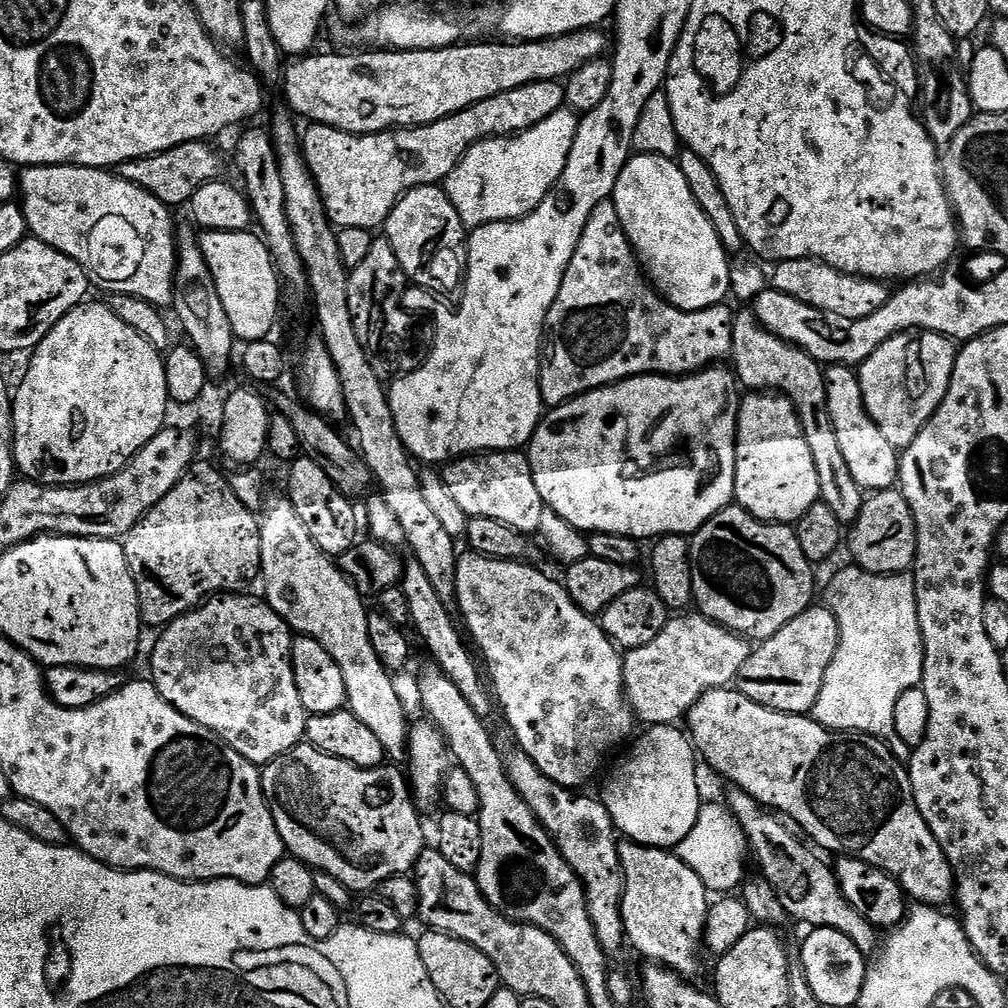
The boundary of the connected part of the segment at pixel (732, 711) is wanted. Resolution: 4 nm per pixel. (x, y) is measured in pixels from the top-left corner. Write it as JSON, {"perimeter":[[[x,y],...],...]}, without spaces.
{"perimeter":[[[732,686],[727,688],[711,688],[710,691],[704,692],[702,698],[698,698],[698,702],[694,702],[694,706],[688,711],[686,717],[686,725],[687,724],[689,728],[687,728],[687,731],[690,733],[690,739],[697,753],[702,757],[703,763],[705,760],[718,775],[725,776],[725,778],[729,780],[727,782],[729,785],[746,790],[746,794],[753,796],[754,799],[764,805],[765,808],[775,810],[777,813],[787,817],[787,819],[791,821],[791,823],[795,825],[817,849],[825,848],[828,852],[836,852],[835,855],[837,857],[849,856],[855,860],[861,860],[870,866],[874,866],[878,870],[882,870],[886,874],[890,874],[903,886],[905,893],[907,893],[913,901],[916,899],[916,902],[919,902],[921,905],[944,906],[947,900],[951,901],[953,899],[956,890],[956,876],[952,872],[950,862],[946,858],[942,846],[938,846],[938,838],[934,838],[930,826],[926,826],[926,822],[922,818],[922,814],[914,802],[912,780],[908,777],[907,767],[895,757],[895,754],[891,751],[888,744],[883,740],[880,740],[878,737],[868,736],[866,733],[838,732],[834,729],[828,729],[826,726],[820,725],[818,721],[814,720],[812,716],[808,714],[779,712],[773,708],[767,708],[758,702],[754,702],[750,698],[746,698],[746,694],[742,694]]]}

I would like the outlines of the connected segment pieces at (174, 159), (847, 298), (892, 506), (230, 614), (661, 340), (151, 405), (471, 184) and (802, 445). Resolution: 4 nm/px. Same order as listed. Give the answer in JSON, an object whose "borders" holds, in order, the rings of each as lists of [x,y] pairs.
{"borders":[[[[203,140],[186,142],[182,146],[174,146],[165,152],[153,156],[143,156],[137,160],[128,160],[119,165],[118,175],[126,182],[146,190],[154,198],[158,198],[166,205],[187,205],[192,195],[206,182],[214,182],[225,175],[224,164],[220,156],[211,148],[211,143]]],[[[782,260],[771,269],[770,284],[777,288],[782,294],[790,294],[790,298],[798,298],[798,302],[806,302],[806,306],[814,306],[814,310],[822,310],[826,314],[838,314],[841,318],[870,318],[874,310],[882,310],[886,306],[890,295],[890,288],[887,283],[879,280],[869,280],[863,276],[852,276],[848,272],[834,270],[828,264],[820,260]]],[[[889,490],[869,495],[864,501],[856,523],[851,525],[852,537],[846,544],[852,547],[851,558],[867,572],[904,574],[916,559],[916,523],[903,492]]],[[[217,594],[211,600],[204,601],[193,612],[179,616],[173,624],[167,625],[159,633],[159,636],[160,641],[152,648],[152,673],[150,673],[150,679],[158,690],[158,694],[162,694],[162,698],[166,698],[166,702],[170,702],[170,706],[174,706],[182,714],[186,714],[186,718],[206,726],[219,740],[226,742],[234,750],[238,750],[238,754],[242,754],[242,758],[246,758],[251,764],[263,766],[269,764],[274,758],[286,754],[305,739],[304,727],[308,724],[309,715],[302,706],[302,698],[298,698],[298,682],[294,682],[294,666],[292,665],[294,633],[288,623],[271,608],[267,600],[263,598],[255,600],[252,594]]],[[[612,199],[604,200],[598,206],[594,206],[594,214],[586,222],[586,230],[582,230],[582,238],[574,250],[574,258],[570,258],[570,266],[562,278],[562,286],[558,290],[558,298],[554,298],[554,306],[550,306],[548,317],[544,323],[546,335],[542,341],[542,359],[540,361],[540,396],[545,405],[555,406],[573,400],[583,392],[593,392],[596,388],[605,388],[608,384],[617,384],[620,380],[629,380],[632,376],[687,376],[693,372],[703,372],[706,368],[719,365],[727,361],[732,354],[734,342],[734,312],[728,309],[727,303],[715,304],[709,308],[703,308],[697,312],[683,312],[681,308],[675,308],[669,304],[659,292],[655,291],[646,279],[636,253],[632,251],[632,243],[626,238],[622,230],[622,222],[618,218],[618,210]]],[[[85,302],[70,310],[62,322],[42,338],[42,342],[31,353],[32,361],[28,364],[28,369],[24,372],[24,377],[20,380],[20,385],[15,385],[12,398],[12,449],[16,459],[16,467],[21,477],[34,480],[38,484],[59,484],[67,486],[69,484],[93,484],[96,480],[104,480],[107,476],[112,476],[115,472],[120,472],[132,461],[141,450],[147,446],[153,438],[165,427],[164,415],[170,409],[168,391],[166,390],[166,370],[164,369],[164,356],[161,349],[150,346],[138,330],[126,326],[118,314],[112,312],[107,303],[91,304]]],[[[552,126],[531,128],[515,136],[492,136],[489,140],[480,140],[460,159],[455,170],[443,180],[442,187],[454,210],[458,210],[458,218],[462,218],[465,229],[481,228],[503,220],[520,220],[547,198],[562,178],[570,150],[576,141],[575,127],[548,127]]],[[[761,390],[745,395],[736,419],[735,503],[769,524],[795,525],[820,500],[820,483],[798,414],[787,398]]]]}

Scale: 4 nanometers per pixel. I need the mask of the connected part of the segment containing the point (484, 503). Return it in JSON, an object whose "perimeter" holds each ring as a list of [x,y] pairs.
{"perimeter":[[[523,451],[482,452],[462,456],[459,460],[443,465],[442,475],[450,494],[458,506],[466,510],[469,518],[498,518],[498,522],[506,522],[519,532],[539,533],[545,509],[544,499],[538,494],[538,486],[534,486],[534,474]]]}

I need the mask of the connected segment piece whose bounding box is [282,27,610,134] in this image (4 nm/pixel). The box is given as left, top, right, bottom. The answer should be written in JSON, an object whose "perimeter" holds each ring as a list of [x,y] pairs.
{"perimeter":[[[599,27],[583,28],[581,32],[571,32],[565,36],[556,36],[553,40],[526,40],[523,42],[477,42],[474,44],[456,44],[453,48],[439,48],[438,50],[418,50],[417,52],[393,52],[391,50],[360,50],[357,56],[316,56],[309,54],[287,65],[282,76],[282,89],[288,99],[287,107],[297,117],[305,116],[305,121],[314,124],[328,124],[332,128],[339,128],[342,132],[367,134],[370,132],[387,132],[395,128],[414,128],[422,124],[433,124],[450,114],[458,114],[486,98],[494,98],[494,94],[506,94],[506,90],[518,90],[518,86],[526,86],[533,82],[560,82],[569,76],[578,66],[586,66],[586,62],[599,60],[609,51],[610,40],[600,33]]]}

